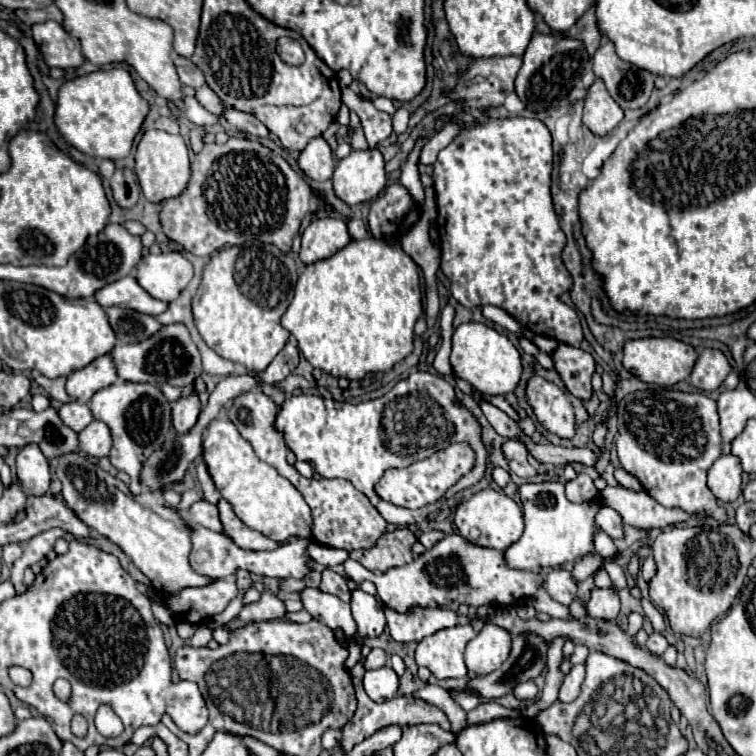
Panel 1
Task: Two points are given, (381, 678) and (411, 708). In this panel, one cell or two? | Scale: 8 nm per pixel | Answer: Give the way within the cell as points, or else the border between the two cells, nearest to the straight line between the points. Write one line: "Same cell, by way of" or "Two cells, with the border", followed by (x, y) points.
Two cells, with the border (367, 670), (364, 675), (363, 686), (372, 701), (383, 703), (397, 696)

